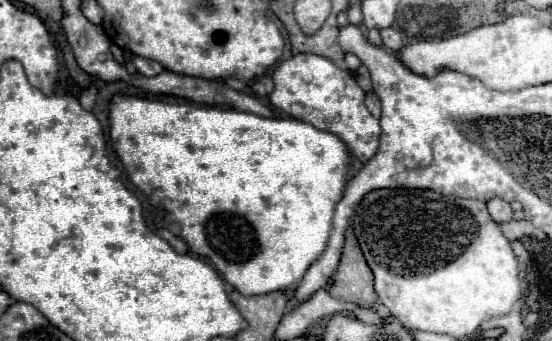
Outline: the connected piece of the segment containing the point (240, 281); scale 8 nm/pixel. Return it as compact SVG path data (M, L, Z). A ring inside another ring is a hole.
M117 93L113 95L109 103L109 137L113 151L117 153L119 161L123 163L129 181L147 197L151 199L157 207L153 213L155 227L159 229L169 229L177 237L185 239L189 251L197 257L207 259L217 273L221 273L223 281L233 285L241 295L263 295L271 291L285 291L289 287L297 287L301 283L301 277L305 271L311 267L311 263L323 253L327 245L327 237L331 231L331 219L337 201L341 199L347 183L347 167L349 167L349 157L347 157L347 147L345 143L327 131L319 131L313 125L289 117L279 117L279 119L265 119L253 113L241 113L233 109L221 109L221 107L205 107L205 105L195 105L195 103L165 103L157 99L145 99L137 95L125 95Z

